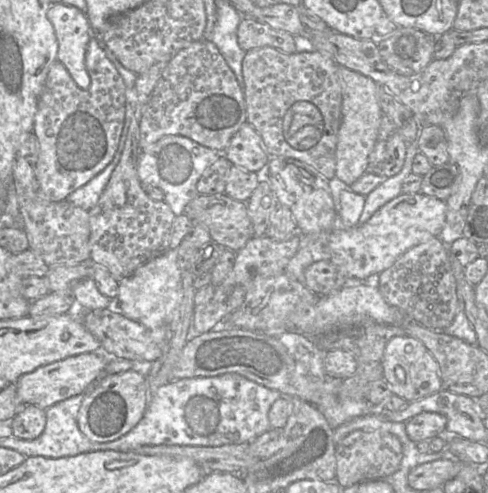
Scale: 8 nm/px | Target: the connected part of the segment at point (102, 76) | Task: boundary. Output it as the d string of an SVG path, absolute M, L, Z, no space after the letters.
M91 37L88 43L85 66L91 80L86 90L81 89L65 66L55 60L49 69L38 100L32 131L38 143L35 176L40 198L50 202L66 199L72 192L100 173L113 160L124 128L128 90L121 75L107 58L96 38Z

